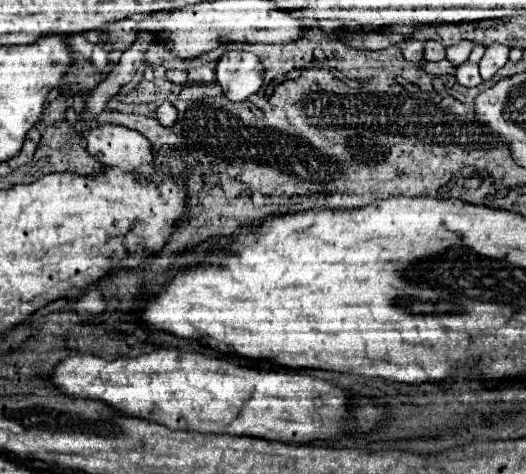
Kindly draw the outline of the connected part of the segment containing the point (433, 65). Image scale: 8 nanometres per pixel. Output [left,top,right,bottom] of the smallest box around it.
[421,59,455,75]

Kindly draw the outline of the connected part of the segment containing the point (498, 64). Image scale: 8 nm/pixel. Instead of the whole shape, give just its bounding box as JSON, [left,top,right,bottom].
[479,43,509,81]

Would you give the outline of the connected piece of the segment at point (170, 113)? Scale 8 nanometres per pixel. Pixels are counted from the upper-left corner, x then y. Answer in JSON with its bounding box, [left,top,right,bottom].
[155,101,177,127]

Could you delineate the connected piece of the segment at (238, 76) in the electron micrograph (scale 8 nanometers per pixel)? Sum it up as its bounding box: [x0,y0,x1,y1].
[215,51,265,101]

